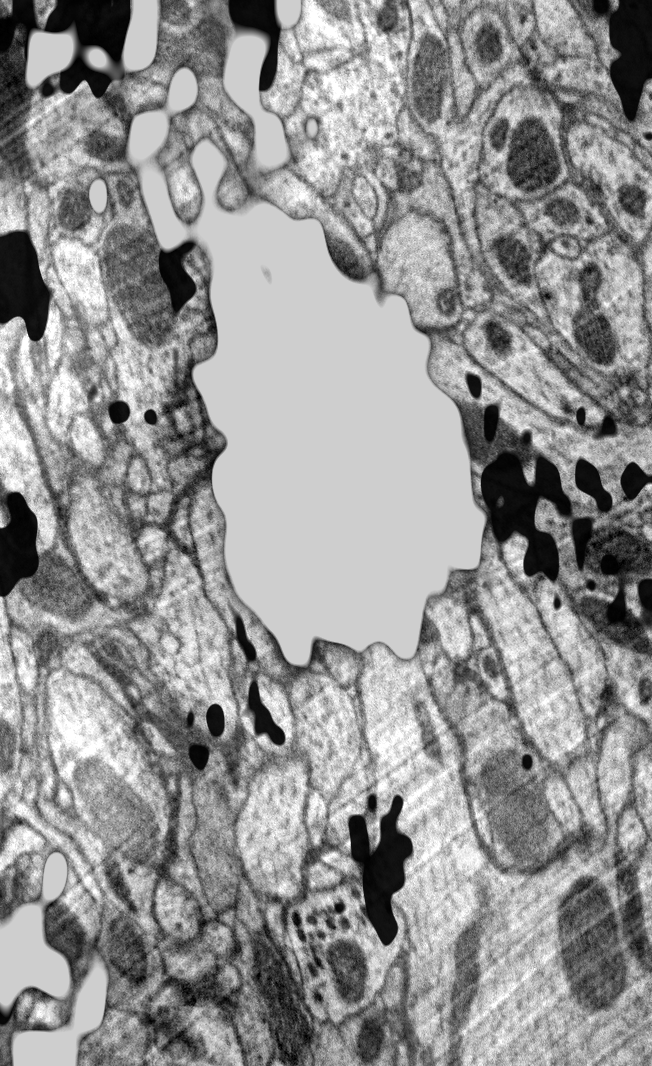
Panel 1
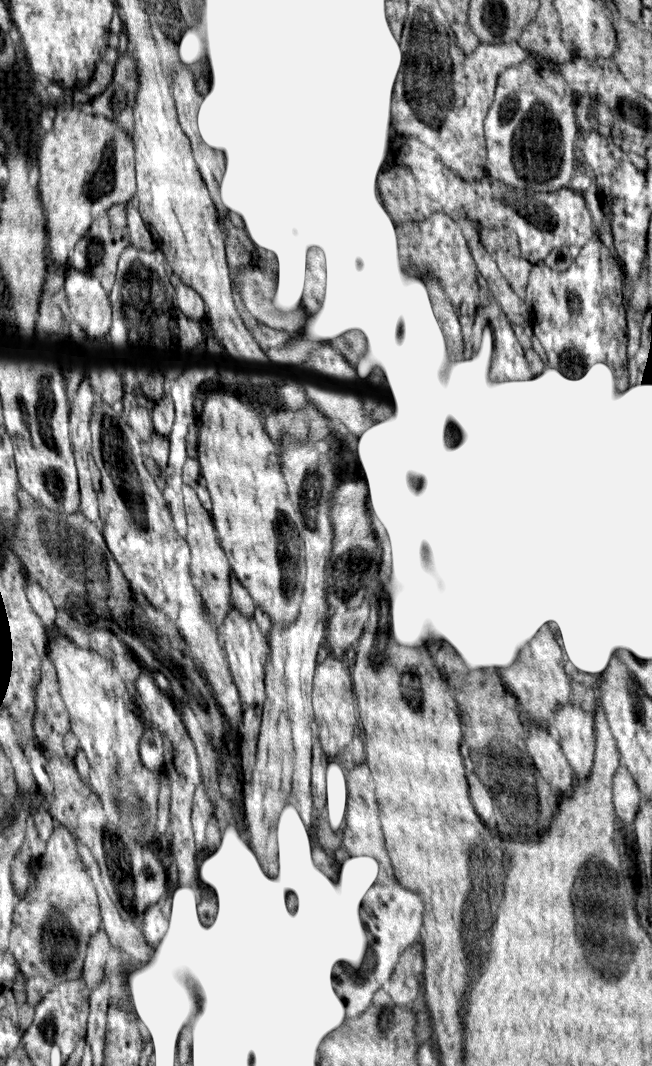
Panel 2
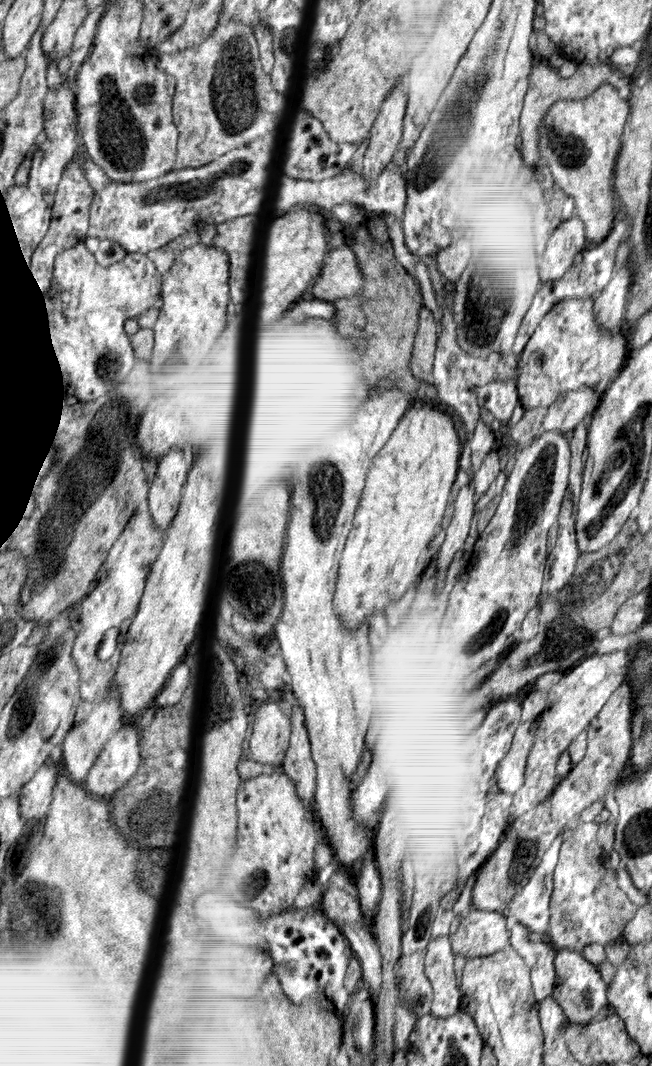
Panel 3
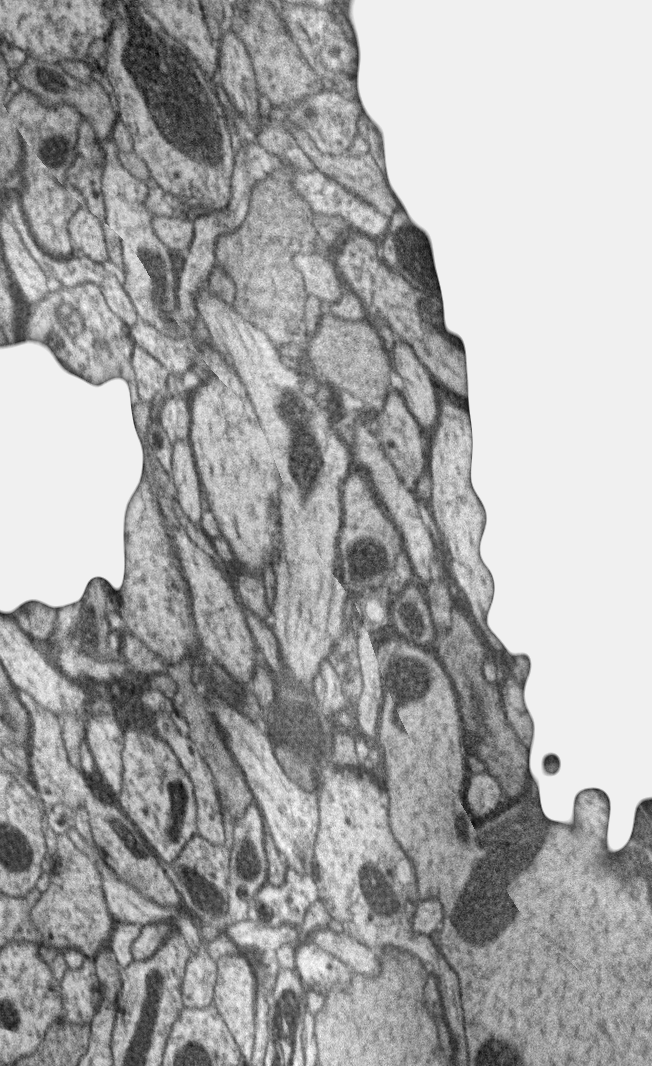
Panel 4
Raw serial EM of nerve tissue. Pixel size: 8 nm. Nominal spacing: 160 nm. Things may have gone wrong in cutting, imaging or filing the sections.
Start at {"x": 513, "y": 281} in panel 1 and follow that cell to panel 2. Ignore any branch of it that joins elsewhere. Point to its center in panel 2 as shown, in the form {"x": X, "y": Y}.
{"x": 504, "y": 246}

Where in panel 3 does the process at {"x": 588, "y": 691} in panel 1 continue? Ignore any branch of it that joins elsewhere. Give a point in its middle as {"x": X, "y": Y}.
{"x": 113, "y": 596}

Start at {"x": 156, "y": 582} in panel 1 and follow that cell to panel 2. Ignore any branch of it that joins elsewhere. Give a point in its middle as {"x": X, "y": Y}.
{"x": 171, "y": 418}

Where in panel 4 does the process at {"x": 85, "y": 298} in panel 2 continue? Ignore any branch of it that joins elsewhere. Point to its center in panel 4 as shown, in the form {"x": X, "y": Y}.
{"x": 88, "y": 234}

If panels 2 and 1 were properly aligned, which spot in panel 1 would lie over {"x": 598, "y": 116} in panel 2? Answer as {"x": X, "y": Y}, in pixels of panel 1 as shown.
{"x": 593, "y": 113}

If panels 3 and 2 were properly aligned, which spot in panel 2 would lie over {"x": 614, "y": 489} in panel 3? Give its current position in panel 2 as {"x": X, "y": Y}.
{"x": 35, "y": 437}

